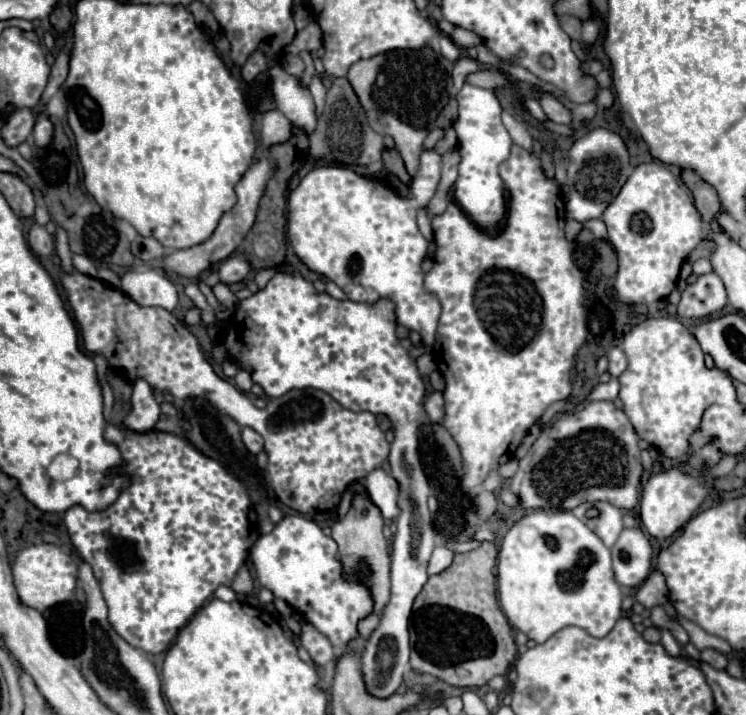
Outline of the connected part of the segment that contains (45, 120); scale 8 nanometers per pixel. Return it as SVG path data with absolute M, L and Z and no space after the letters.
M39 112L35 116L35 126L33 126L33 140L37 148L45 148L51 144L53 138L53 124L45 112Z

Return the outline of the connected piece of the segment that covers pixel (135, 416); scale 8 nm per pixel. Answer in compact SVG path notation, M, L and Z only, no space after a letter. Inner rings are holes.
M137 380L133 384L133 396L131 396L131 410L125 416L123 424L133 432L151 432L161 416L159 404L155 402L151 388L145 380Z

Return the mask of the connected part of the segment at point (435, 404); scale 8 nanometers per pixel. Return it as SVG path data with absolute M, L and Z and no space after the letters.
M433 390L427 398L425 398L425 412L427 412L427 416L433 420L433 422L439 422L441 418L443 418L443 414L445 414L445 410L443 410L443 396L441 396L441 392L437 392L437 390Z

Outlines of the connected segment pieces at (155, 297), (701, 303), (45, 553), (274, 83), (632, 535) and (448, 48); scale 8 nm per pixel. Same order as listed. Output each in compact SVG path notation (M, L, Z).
M129 270L121 276L123 292L141 306L159 306L173 310L179 302L177 288L159 270Z
M715 272L703 274L697 282L689 284L677 306L681 318L709 318L727 306L727 292Z
M37 544L37 546L23 548L17 554L17 558L11 566L11 572L13 572L15 588L19 586L19 590L17 590L19 600L25 606L35 608L39 612L45 612L47 608L59 604L59 602L67 602L75 594L77 562L73 560L73 556L69 552L63 552L55 544Z
M279 64L271 66L267 74L271 78L271 94L277 104L277 110L285 112L285 116L289 116L295 128L313 132L317 122L317 108L309 88L301 84L301 78L287 74Z
M625 528L611 548L613 574L621 586L635 588L651 572L651 544L641 528Z
M441 36L441 54L451 62L455 62L459 58L459 48L453 44L453 40L449 36Z

